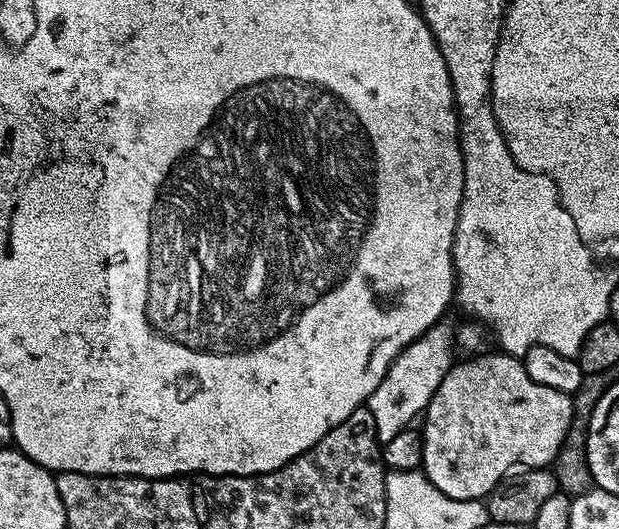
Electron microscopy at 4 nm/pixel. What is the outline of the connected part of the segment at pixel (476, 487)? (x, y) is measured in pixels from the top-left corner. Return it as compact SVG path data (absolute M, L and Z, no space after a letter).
M489 352L453 364L447 375L443 375L439 391L435 391L423 414L423 472L430 483L451 499L480 501L488 498L489 492L508 477L514 467L552 466L573 418L573 398L570 394L535 383L527 375L522 362L509 353Z

